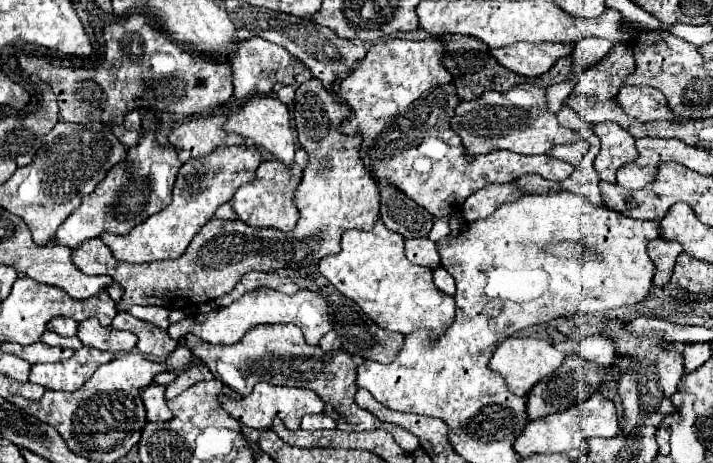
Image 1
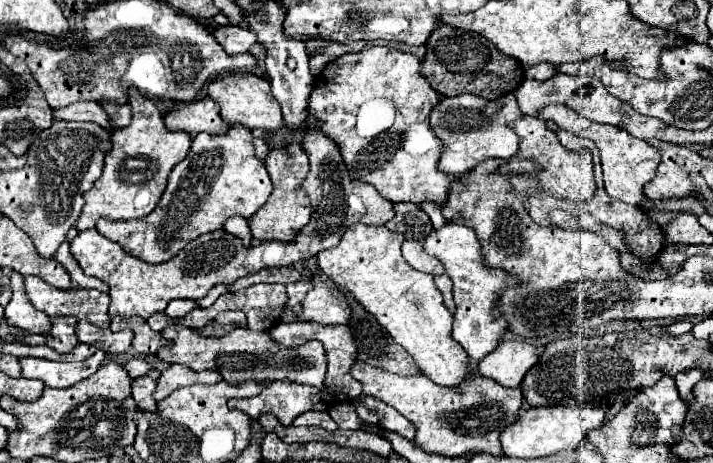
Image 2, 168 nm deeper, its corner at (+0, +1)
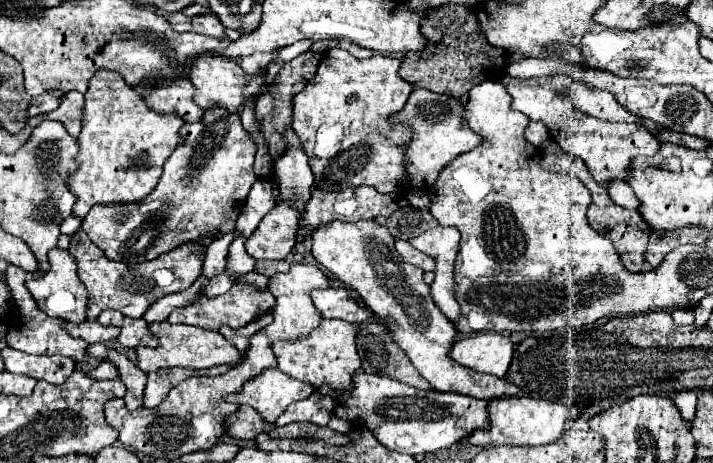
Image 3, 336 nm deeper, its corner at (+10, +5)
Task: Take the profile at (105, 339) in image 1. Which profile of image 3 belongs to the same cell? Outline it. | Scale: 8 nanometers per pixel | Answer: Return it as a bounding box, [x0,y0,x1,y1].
[64,321,120,343]

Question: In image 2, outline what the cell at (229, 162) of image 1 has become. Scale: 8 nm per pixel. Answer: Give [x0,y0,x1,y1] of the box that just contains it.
[96,125,272,263]

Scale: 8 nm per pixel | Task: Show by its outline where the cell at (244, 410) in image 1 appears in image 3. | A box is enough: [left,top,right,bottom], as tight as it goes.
[226,369,314,423]

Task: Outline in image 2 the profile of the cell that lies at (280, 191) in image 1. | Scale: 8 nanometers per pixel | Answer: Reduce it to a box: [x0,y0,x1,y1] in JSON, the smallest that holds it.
[250,143,310,243]

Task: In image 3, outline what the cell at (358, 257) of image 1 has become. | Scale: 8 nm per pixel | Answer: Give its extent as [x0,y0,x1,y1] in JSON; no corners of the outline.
[312,219,522,399]

